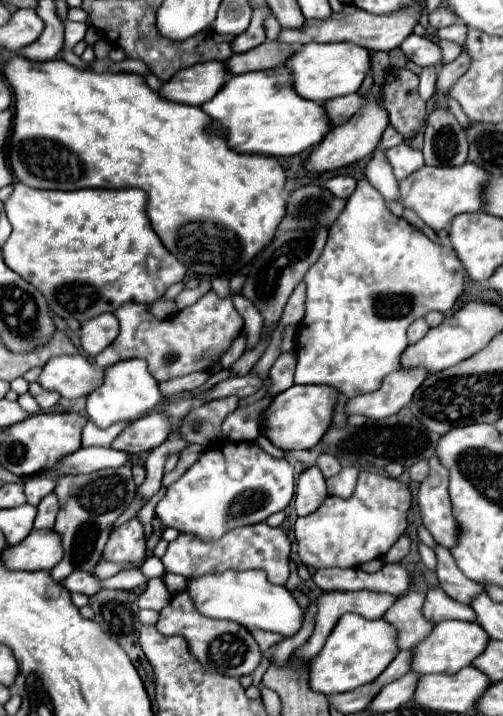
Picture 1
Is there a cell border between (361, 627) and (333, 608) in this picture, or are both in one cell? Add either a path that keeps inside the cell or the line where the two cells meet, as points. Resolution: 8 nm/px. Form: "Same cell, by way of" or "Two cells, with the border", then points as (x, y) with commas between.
Two cells, with the border (309, 657), (315, 657), (323, 649), (329, 634), (331, 634), (331, 630), (333, 630), (343, 614), (357, 613), (369, 620), (383, 619)

